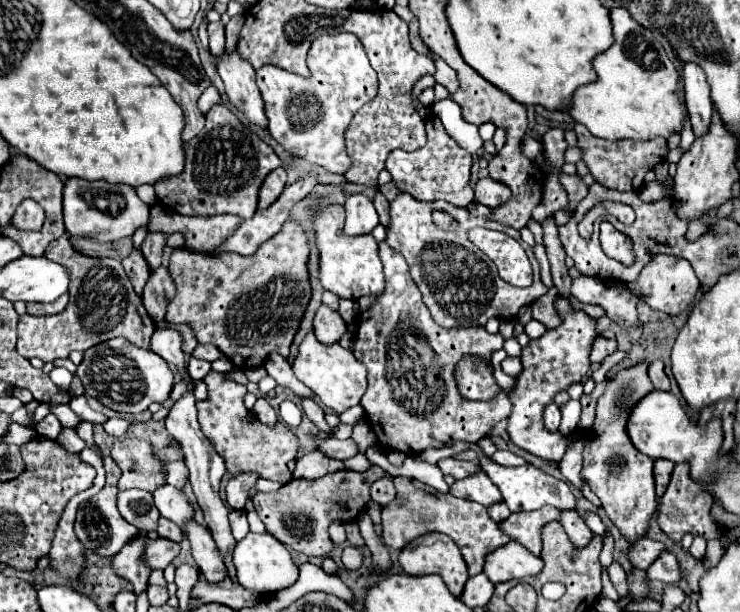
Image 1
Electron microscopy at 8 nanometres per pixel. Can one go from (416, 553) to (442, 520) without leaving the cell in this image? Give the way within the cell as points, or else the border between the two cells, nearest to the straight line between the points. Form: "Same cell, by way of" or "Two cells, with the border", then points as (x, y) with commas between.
Two cells, with the border (399, 552), (402, 552), (402, 549), (405, 549), (415, 540), (419, 540), (423, 535), (432, 532), (443, 533), (451, 537), (458, 546)

